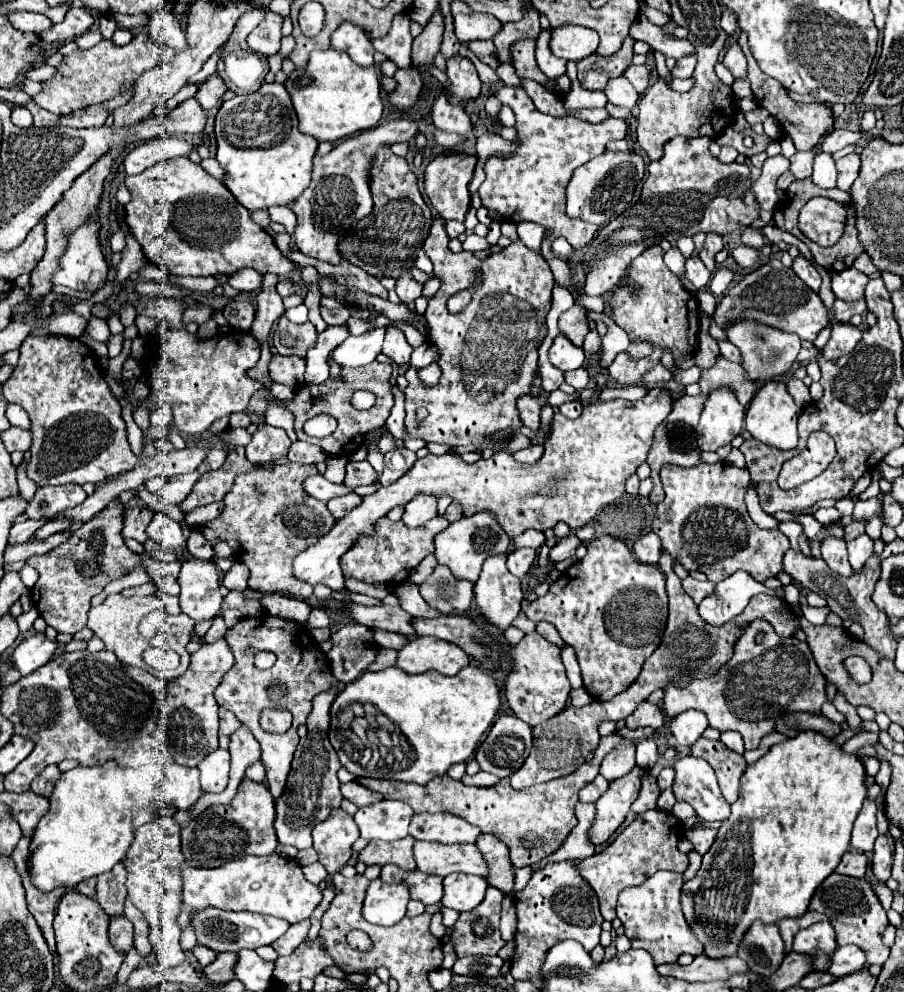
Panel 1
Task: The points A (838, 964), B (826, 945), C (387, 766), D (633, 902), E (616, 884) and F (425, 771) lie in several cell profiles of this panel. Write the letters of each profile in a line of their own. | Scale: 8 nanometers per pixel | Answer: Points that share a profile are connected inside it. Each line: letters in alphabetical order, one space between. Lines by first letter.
A
B
C F
D
E

